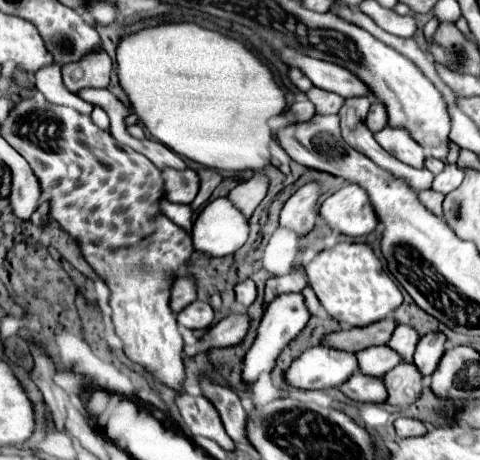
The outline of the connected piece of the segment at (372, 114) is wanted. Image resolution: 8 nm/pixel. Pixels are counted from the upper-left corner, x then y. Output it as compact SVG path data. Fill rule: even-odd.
M374 102L374 104L370 106L368 116L366 116L366 126L368 126L368 130L370 130L372 134L376 134L376 132L380 132L380 130L386 126L386 122L388 122L388 116L386 116L384 106L382 106L380 102Z

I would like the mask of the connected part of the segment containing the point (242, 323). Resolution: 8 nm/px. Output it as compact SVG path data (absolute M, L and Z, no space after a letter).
M238 314L238 316L228 316L214 324L206 334L192 346L184 346L186 356L194 356L198 352L206 352L212 346L238 346L244 342L246 334L250 330L250 316L248 314Z

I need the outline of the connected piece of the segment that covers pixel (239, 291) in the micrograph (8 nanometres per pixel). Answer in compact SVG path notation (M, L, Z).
M252 280L240 282L234 290L236 290L236 300L246 308L256 300L256 284Z

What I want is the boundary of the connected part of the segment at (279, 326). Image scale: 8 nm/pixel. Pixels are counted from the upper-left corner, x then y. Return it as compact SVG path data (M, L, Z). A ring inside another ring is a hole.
M280 294L278 298L274 298L266 306L266 314L260 322L256 342L252 344L252 348L248 350L248 354L244 358L244 370L242 370L244 382L252 384L258 380L258 376L262 372L272 372L282 348L308 324L308 320L310 320L310 312L308 312L308 306L306 306L302 294Z

